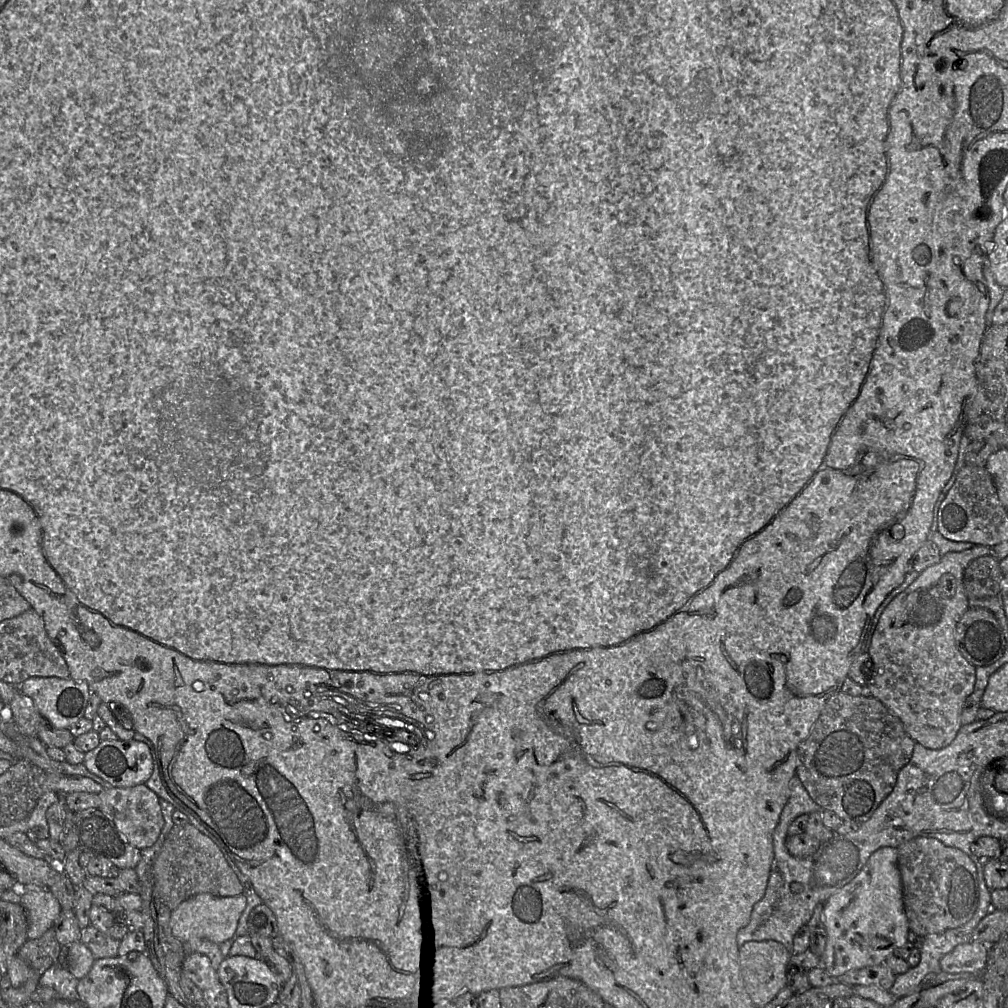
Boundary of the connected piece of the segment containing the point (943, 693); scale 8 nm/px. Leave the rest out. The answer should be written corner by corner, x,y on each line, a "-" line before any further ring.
974,545
969,549
958,552
948,552
941,556
938,563
935,563
924,571
900,594
898,594
884,609
881,614
875,631
871,637
868,646
868,653
873,660
873,678
867,684
867,688
871,692
871,696
878,699
893,715
895,715
902,723
907,734
916,742
929,749
942,749
948,746
956,737
960,727
960,714
963,705
968,696
972,693
975,684
975,667
970,664
959,652
955,643
955,629
958,621
969,608
968,597
963,584
963,576
965,568
968,564
984,555
992,555
992,547

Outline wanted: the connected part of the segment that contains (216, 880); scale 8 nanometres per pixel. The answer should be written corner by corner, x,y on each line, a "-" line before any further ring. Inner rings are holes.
190,823
173,825
152,865
156,896
171,911
183,901
201,893
216,897
242,894
243,886
226,862
220,849

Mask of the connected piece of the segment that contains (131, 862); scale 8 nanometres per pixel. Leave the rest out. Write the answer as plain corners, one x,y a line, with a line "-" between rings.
98,808
73,812
72,820
81,851
106,858
117,869
134,869
138,865
140,849
130,845
112,820

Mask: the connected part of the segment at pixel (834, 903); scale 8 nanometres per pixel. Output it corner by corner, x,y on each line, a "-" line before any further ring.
881,847
875,850
855,876
822,902
820,921
825,932
825,947
819,957
818,966
832,979
853,969
884,963
896,948
906,945
910,931
904,910
901,875
897,866
897,848

